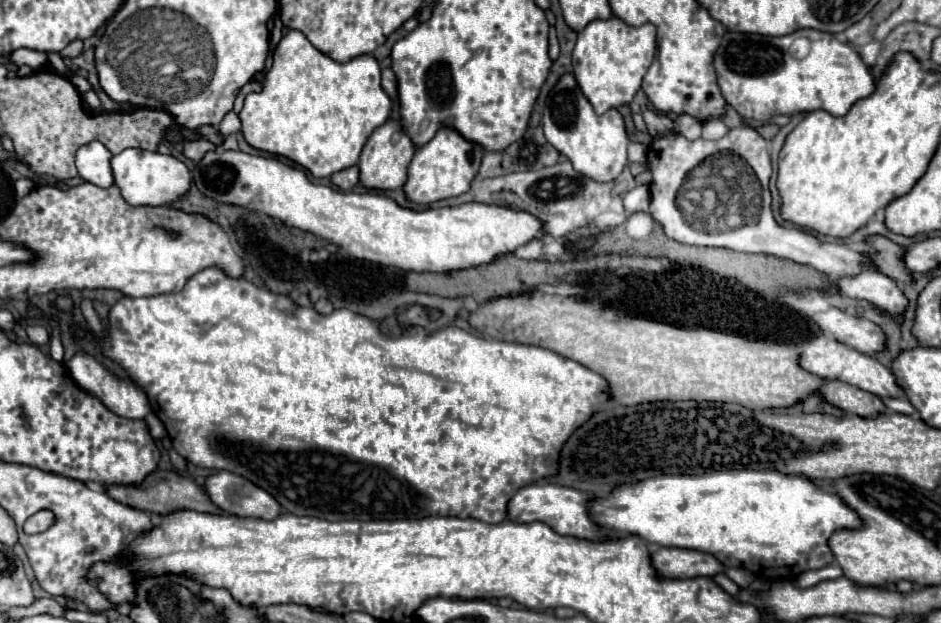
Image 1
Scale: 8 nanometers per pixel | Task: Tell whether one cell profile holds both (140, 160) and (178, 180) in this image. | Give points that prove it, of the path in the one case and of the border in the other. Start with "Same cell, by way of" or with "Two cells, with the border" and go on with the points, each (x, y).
Same cell, by way of (156, 169)

